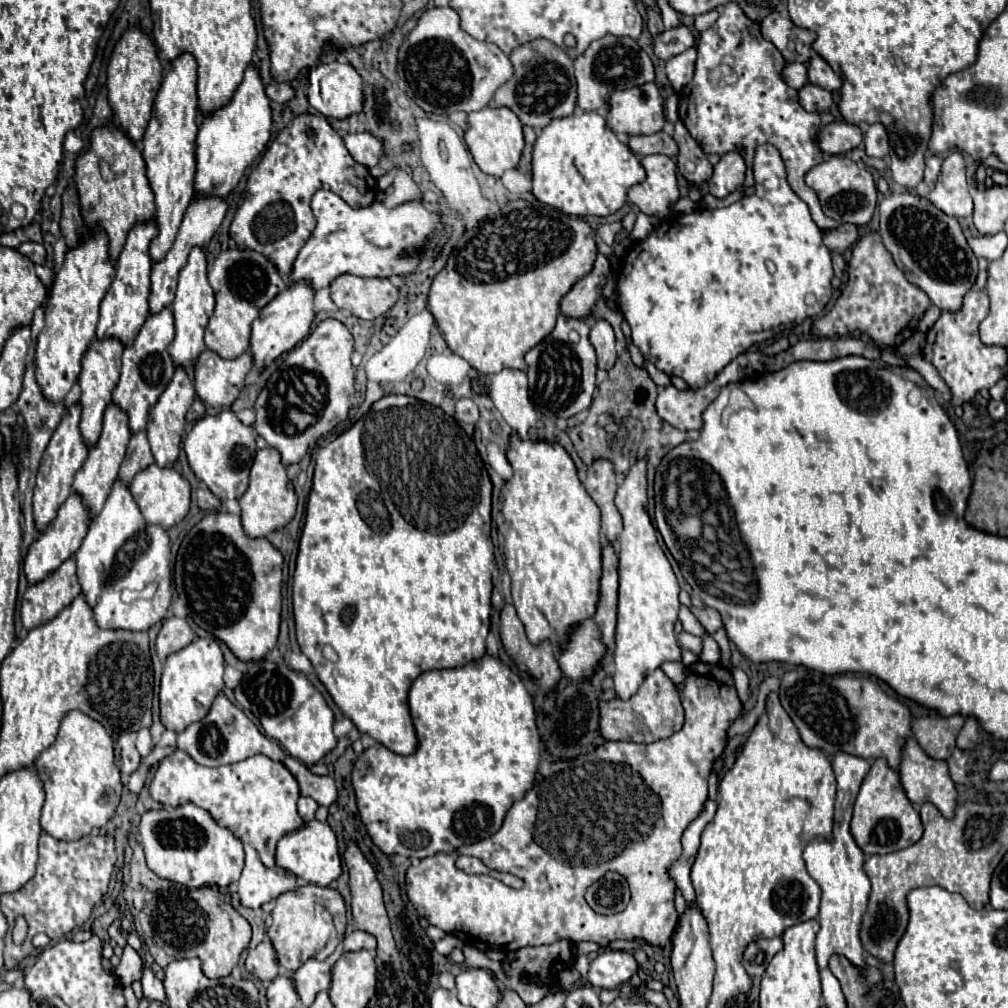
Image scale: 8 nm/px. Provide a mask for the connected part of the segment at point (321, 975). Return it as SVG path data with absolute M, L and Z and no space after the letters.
M308 959L300 965L300 969L292 975L292 983L304 1007L312 1005L318 991L330 987L330 965L326 961Z

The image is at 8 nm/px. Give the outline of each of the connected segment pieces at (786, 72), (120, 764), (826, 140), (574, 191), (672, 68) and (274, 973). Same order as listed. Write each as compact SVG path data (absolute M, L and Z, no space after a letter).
M786 63L784 69L782 69L782 79L792 89L804 87L804 83L808 83L808 79L806 79L806 65L802 65L802 63Z
M124 733L116 741L114 759L116 759L116 767L120 769L122 775L130 775L130 773L134 773L138 769L140 753L136 751L134 741L136 741L136 733Z
M830 123L820 129L820 147L824 153L844 155L862 143L864 135L858 125L852 123Z
M594 111L552 119L534 143L532 193L540 203L556 207L566 215L606 217L616 213L626 201L626 191L644 181L644 177L640 159L626 143L618 141L606 127L604 117Z
M690 47L684 53L672 57L666 63L666 75L674 87L674 91L680 91L688 79L692 79L692 71L694 71L694 61L696 61L696 49Z
M268 937L262 943L258 943L254 949L248 949L246 971L258 977L262 983L270 983L278 977L278 963Z

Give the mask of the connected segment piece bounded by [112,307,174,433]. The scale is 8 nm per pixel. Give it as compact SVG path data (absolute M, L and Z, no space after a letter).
M164 307L162 311L148 315L148 319L142 325L140 333L136 335L136 339L130 345L126 345L126 349L122 353L122 373L120 373L118 385L112 393L112 399L128 413L132 433L146 429L148 409L152 407L152 403L156 403L156 399L160 397L160 393L164 391L164 387L168 387L168 383L172 379L174 361L168 353L168 345L172 343L172 339L174 339L172 311L170 311L170 307Z

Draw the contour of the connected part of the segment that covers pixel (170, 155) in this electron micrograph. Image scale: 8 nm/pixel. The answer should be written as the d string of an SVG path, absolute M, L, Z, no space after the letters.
M180 53L174 61L170 61L158 95L152 107L152 119L144 133L144 161L148 169L148 181L156 197L156 221L158 235L150 243L152 261L160 259L168 247L172 247L172 239L180 227L180 219L188 203L194 199L194 177L196 177L196 135L198 135L198 63L192 53Z

